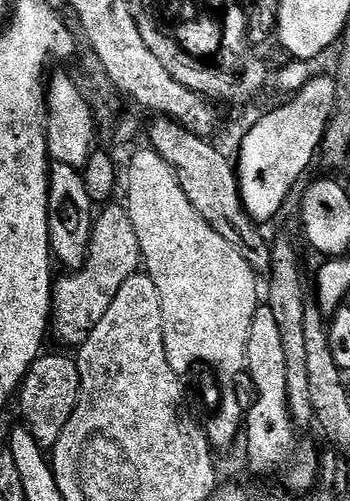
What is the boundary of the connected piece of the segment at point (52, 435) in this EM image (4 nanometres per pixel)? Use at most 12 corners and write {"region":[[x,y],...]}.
{"region":[[36,359],[18,391],[23,429],[45,452],[80,395],[75,361]]}

